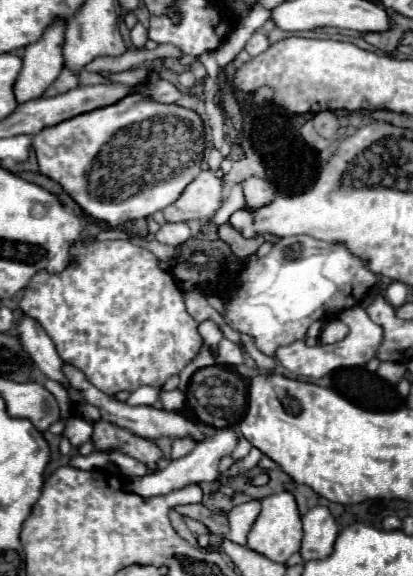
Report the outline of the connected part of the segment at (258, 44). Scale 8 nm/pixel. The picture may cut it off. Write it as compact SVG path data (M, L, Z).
M252 33L252 36L248 41L246 41L246 47L244 47L244 51L250 55L250 57L256 57L256 55L260 55L260 53L264 53L266 49L270 47L270 43L268 43L268 37L264 35L264 33Z

